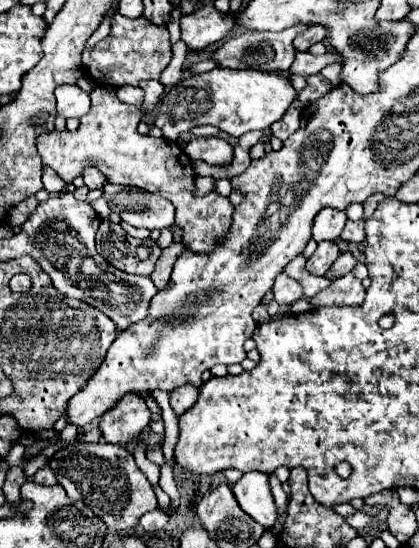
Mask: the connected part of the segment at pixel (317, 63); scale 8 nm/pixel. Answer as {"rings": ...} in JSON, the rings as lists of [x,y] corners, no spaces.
{"rings":[[[296,51],[296,59],[294,59],[292,67],[290,67],[290,73],[300,73],[300,75],[308,77],[308,75],[320,73],[332,61],[340,63],[342,57],[338,53],[332,53],[332,51],[328,51],[324,55],[312,55],[312,53],[300,53],[300,51]]]}

